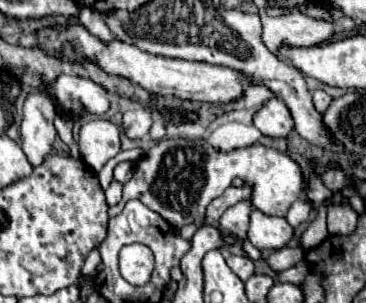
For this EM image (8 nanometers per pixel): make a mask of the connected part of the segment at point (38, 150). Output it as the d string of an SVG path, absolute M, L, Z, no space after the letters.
M41 83L39 89L31 91L25 97L21 121L21 147L31 165L41 163L53 149L53 141L57 137L53 125L55 115L55 101L45 83Z

